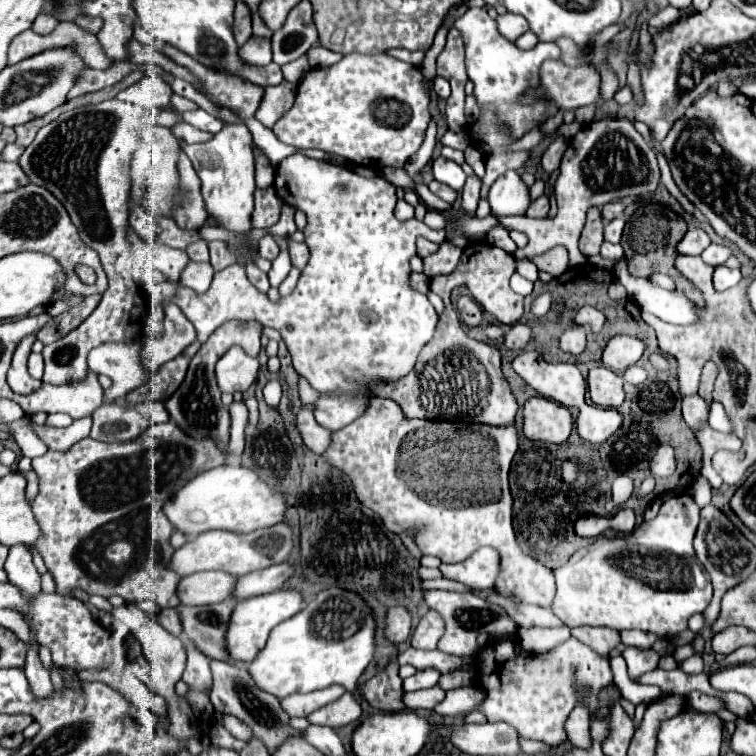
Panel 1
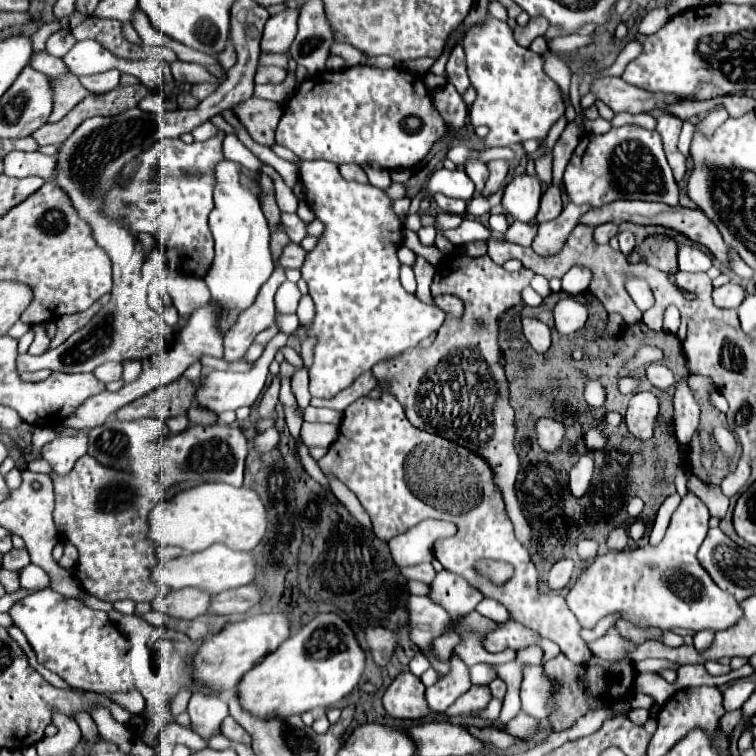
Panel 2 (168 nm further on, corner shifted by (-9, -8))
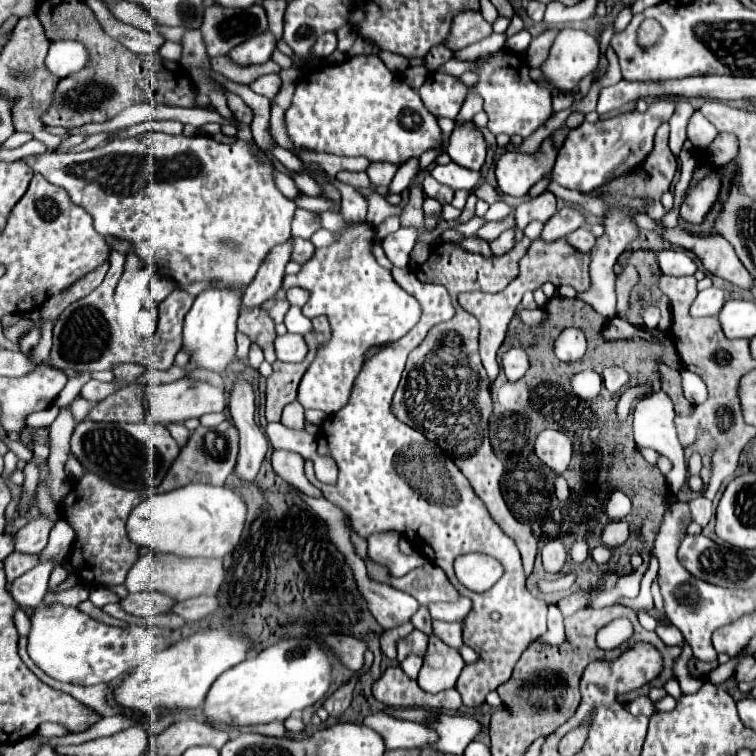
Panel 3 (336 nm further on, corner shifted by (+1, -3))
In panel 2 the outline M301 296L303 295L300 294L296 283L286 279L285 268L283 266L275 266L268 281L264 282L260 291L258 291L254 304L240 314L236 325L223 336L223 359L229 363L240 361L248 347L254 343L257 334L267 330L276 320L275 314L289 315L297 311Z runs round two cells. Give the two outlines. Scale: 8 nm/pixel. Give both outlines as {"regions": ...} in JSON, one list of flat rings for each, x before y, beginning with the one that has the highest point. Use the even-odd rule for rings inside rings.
{"regions":[[[275,266,268,281,264,282,258,291,254,304,240,314,236,325,223,336,225,361,240,361,248,347,254,343,257,334,267,330,276,320,275,295,285,280,285,268]],[[285,280,275,295,275,314,292,314,297,311,302,294,295,282]]]}

